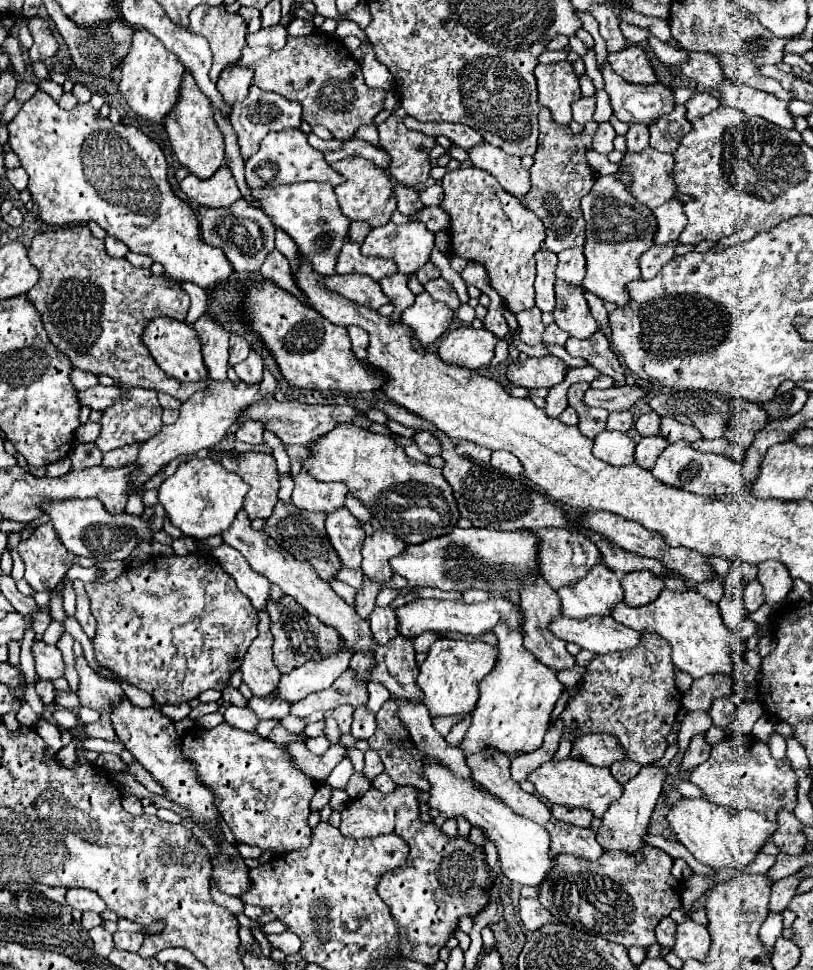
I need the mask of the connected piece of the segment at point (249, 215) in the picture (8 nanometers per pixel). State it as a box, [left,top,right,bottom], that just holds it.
[199,199,275,273]

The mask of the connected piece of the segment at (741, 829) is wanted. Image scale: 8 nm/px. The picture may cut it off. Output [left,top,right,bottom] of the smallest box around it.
[669,799,777,869]

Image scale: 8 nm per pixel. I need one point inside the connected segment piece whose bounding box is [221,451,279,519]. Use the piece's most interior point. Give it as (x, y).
(257, 469)

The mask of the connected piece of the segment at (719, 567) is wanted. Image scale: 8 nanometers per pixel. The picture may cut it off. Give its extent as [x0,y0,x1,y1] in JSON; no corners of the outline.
[709,557,731,579]

